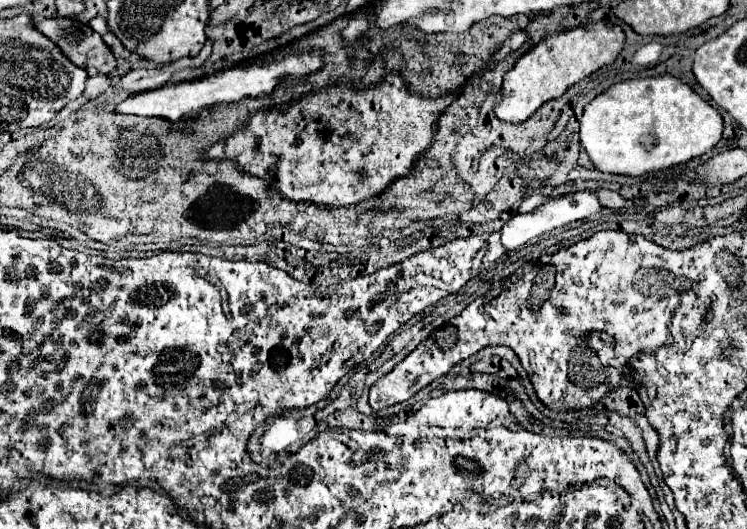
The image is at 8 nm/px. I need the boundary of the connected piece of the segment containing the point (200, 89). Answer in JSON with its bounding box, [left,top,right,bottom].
[116,51,322,121]

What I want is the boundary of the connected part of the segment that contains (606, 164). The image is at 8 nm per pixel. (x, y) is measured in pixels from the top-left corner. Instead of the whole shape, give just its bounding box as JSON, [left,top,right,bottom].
[580,75,722,175]

